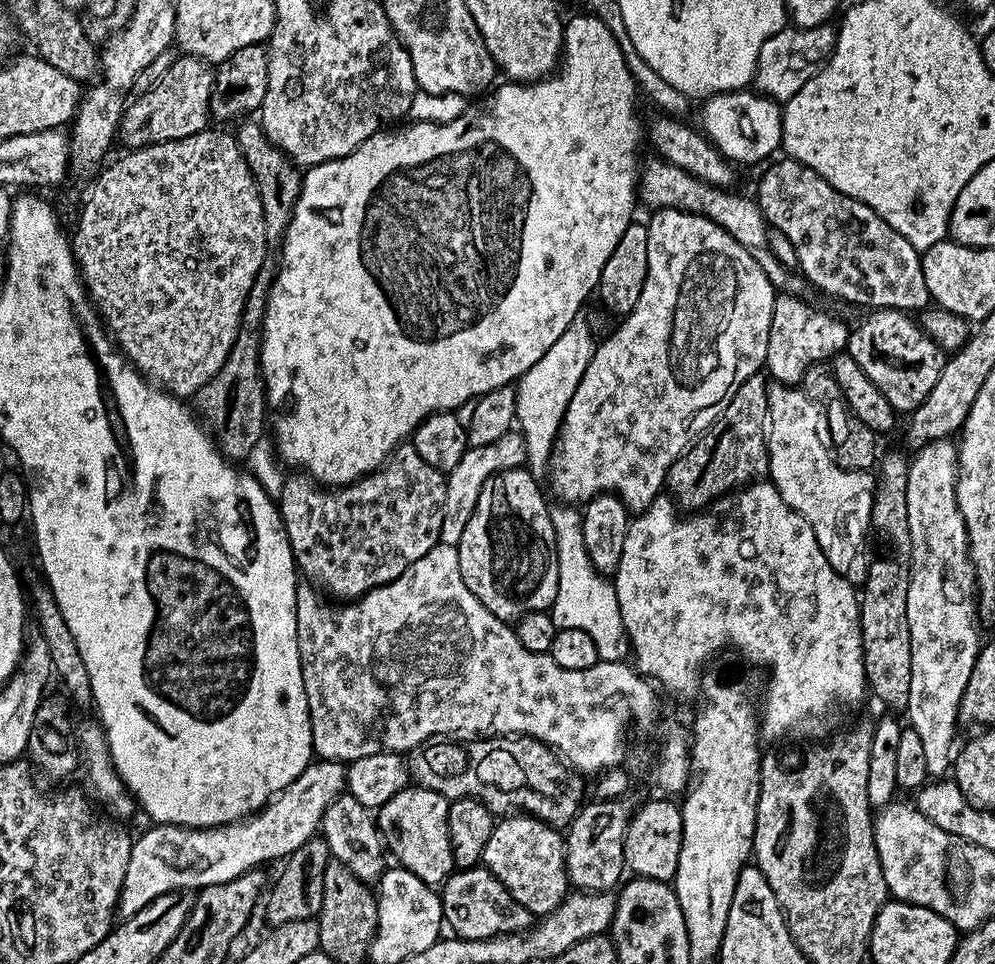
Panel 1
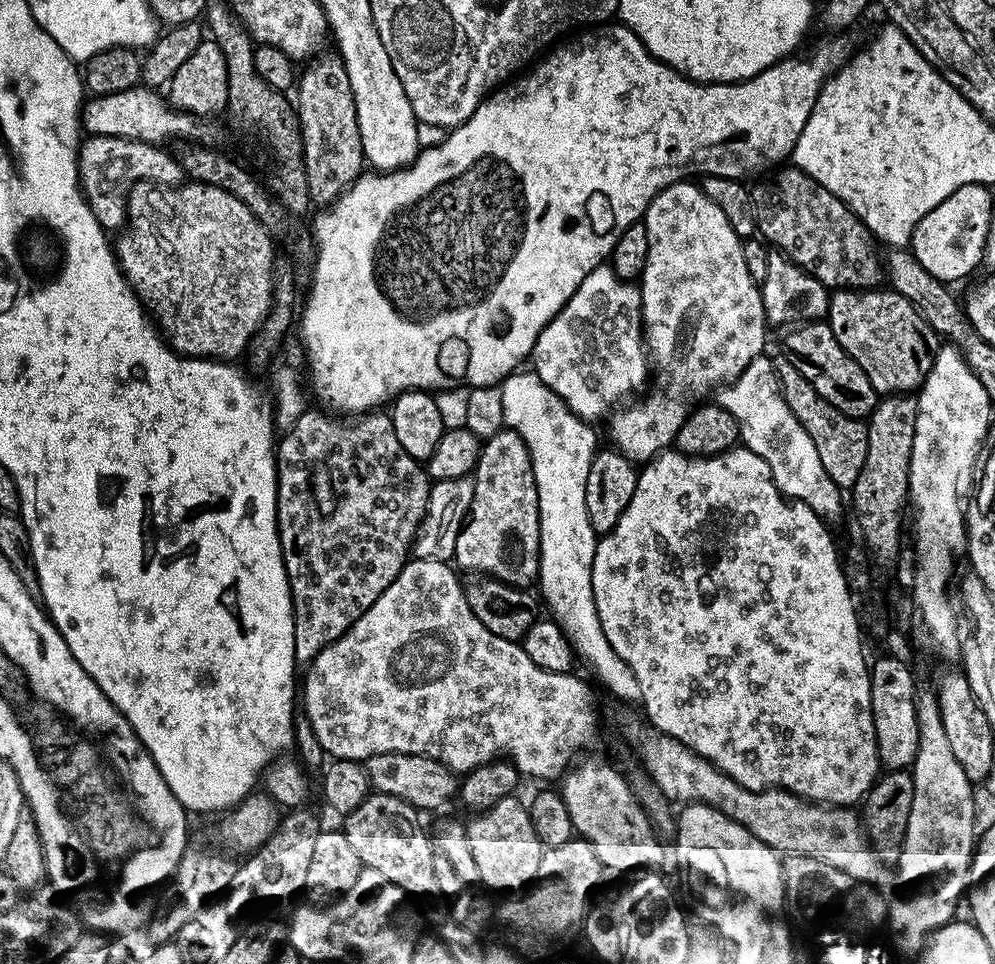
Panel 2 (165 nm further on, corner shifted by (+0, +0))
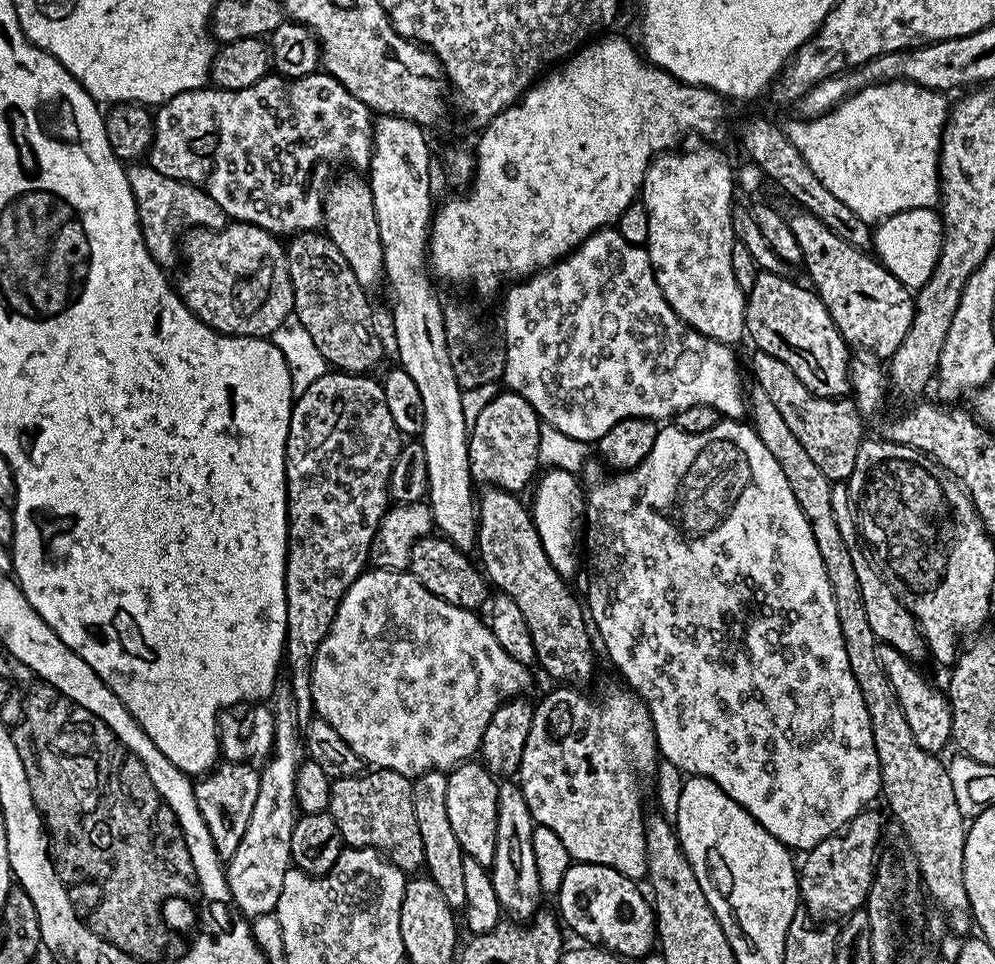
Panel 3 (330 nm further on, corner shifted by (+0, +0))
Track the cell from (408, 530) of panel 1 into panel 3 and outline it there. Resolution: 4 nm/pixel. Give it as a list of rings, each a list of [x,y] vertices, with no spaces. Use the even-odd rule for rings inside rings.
[[[339,370],[325,372],[314,386],[310,386],[301,396],[295,397],[288,423],[288,441],[284,451],[284,473],[288,483],[288,557],[284,567],[284,589],[286,590],[286,638],[284,639],[284,658],[286,676],[288,672],[288,684],[292,698],[292,706],[297,721],[307,722],[312,719],[314,709],[312,706],[312,663],[316,657],[316,648],[326,638],[326,634],[332,625],[334,614],[340,605],[340,599],[350,590],[352,583],[369,567],[370,553],[372,551],[372,539],[380,525],[380,520],[388,512],[390,497],[388,495],[388,483],[390,474],[394,470],[394,462],[398,458],[402,447],[402,433],[398,426],[394,426],[394,418],[390,418],[390,410],[386,406],[386,394],[383,383],[379,379],[371,380],[368,374],[353,374]]]

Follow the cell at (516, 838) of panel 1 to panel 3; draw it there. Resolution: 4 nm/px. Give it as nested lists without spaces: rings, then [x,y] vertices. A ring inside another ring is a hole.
[[[465,762],[448,772],[446,782],[446,810],[450,813],[450,827],[458,838],[458,846],[474,862],[490,866],[496,853],[498,830],[498,790],[500,784],[483,763]]]

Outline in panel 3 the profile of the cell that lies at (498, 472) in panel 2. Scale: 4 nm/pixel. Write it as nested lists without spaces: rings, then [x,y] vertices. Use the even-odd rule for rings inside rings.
[[[501,391],[488,406],[483,407],[474,428],[468,433],[468,457],[473,481],[480,483],[481,480],[484,486],[523,493],[523,488],[533,483],[536,468],[541,467],[541,427],[540,415],[524,396],[519,392]]]

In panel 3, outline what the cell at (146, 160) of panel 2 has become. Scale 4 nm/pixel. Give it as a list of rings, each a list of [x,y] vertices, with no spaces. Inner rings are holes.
[[[136,162],[127,169],[128,181],[134,194],[136,213],[140,223],[140,233],[148,253],[156,259],[161,268],[171,269],[172,263],[178,260],[178,241],[182,233],[194,228],[223,228],[226,217],[222,206],[210,198],[201,188],[182,182],[178,178],[166,178],[166,174],[158,174],[146,162]]]

